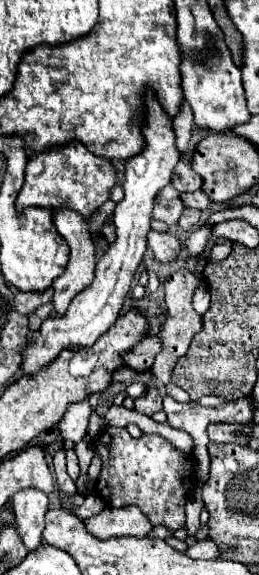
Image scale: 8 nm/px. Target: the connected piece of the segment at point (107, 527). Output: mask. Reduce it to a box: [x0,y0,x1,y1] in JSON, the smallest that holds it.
[87,506,153,540]

